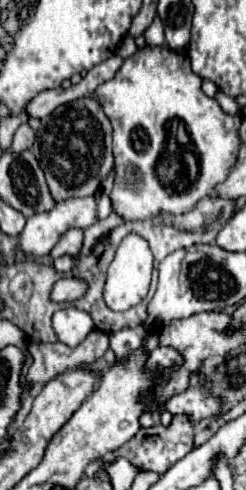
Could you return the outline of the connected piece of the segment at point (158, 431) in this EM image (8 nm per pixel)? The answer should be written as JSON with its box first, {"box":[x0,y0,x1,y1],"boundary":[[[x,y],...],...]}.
{"box":[114,416,194,474],"boundary":[[[172,416],[170,426],[152,426],[152,428],[140,428],[134,438],[130,438],[122,448],[114,450],[114,456],[124,456],[132,466],[138,470],[150,470],[156,474],[164,474],[172,464],[176,464],[180,458],[184,458],[190,450],[194,450],[194,422],[184,416]]]}

